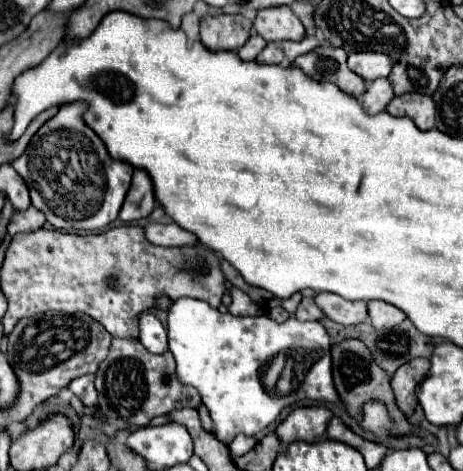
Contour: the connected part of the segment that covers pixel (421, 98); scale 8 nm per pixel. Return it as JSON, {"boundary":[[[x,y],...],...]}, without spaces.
{"boundary":[[[407,93],[393,97],[387,105],[387,111],[393,117],[409,117],[421,131],[433,129],[435,125],[435,103],[423,93]]]}

